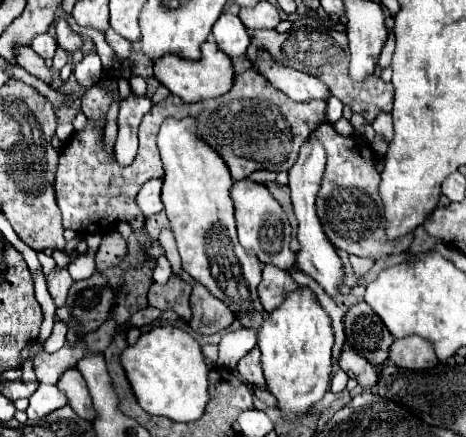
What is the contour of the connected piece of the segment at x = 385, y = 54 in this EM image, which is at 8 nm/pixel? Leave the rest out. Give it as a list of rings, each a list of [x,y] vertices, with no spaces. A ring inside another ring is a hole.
[[[389,32],[387,41],[382,49],[380,58],[379,58],[379,65],[381,68],[385,68],[390,65],[392,56],[395,50],[395,38],[393,32]]]

